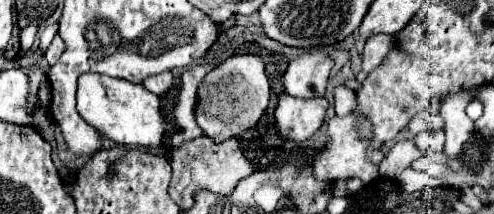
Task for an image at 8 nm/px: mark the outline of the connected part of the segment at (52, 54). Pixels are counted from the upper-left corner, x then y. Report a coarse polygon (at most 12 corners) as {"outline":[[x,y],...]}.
{"outline":[[59,35],[53,37],[47,53],[47,63],[55,65],[65,49]]}

